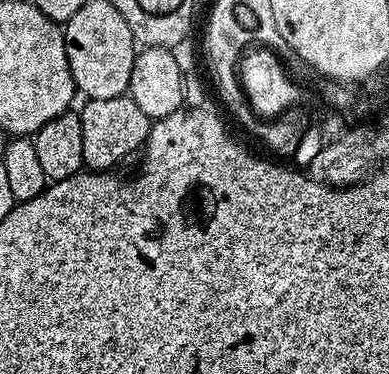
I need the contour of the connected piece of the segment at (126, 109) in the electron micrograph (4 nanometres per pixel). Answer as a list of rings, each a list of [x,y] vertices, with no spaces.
[[[127,94],[116,98],[100,98],[86,100],[80,108],[82,125],[84,126],[84,165],[92,172],[105,172],[113,169],[113,164],[121,162],[125,156],[130,156],[142,143],[150,140],[152,121],[136,102]]]

